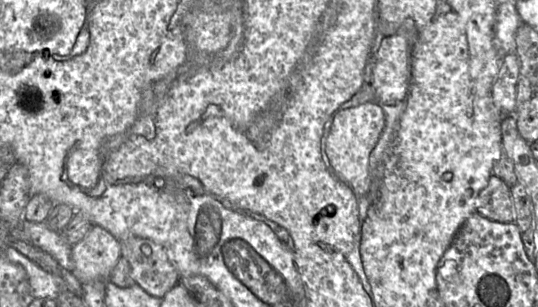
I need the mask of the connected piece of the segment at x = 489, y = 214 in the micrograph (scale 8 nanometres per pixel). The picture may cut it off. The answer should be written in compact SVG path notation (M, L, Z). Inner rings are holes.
M492 174L487 186L479 193L476 212L492 221L514 222L515 211L510 187L502 179Z

